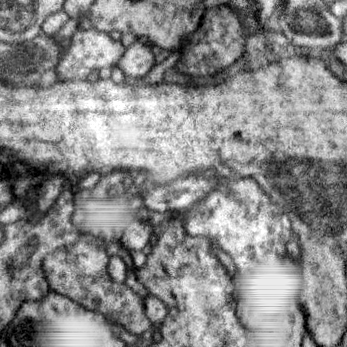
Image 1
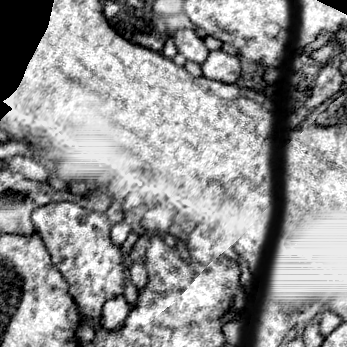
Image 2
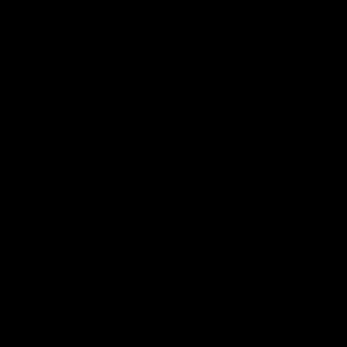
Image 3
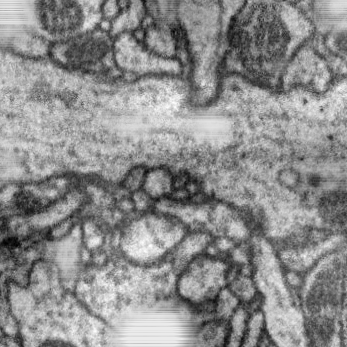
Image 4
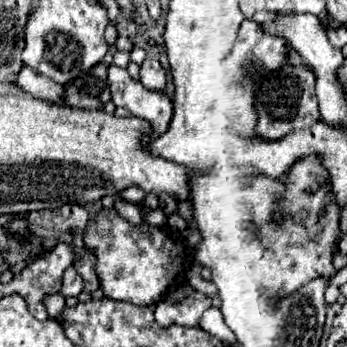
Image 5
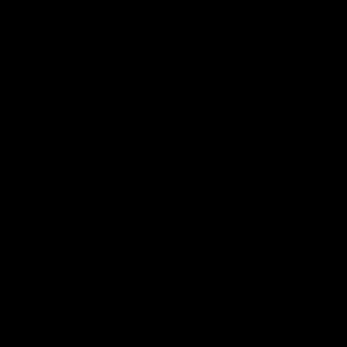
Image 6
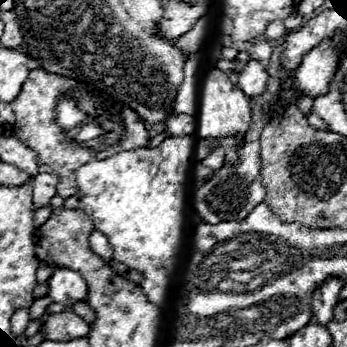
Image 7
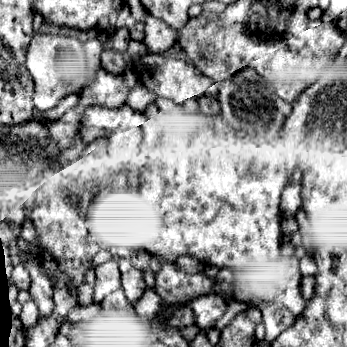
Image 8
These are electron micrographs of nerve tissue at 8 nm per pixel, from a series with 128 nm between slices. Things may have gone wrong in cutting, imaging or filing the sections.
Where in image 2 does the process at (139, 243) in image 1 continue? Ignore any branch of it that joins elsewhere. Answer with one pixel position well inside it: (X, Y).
(157, 219)

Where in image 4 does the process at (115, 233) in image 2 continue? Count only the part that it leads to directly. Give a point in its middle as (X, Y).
(149, 240)

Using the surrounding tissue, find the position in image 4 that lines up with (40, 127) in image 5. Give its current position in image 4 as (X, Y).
(52, 101)

